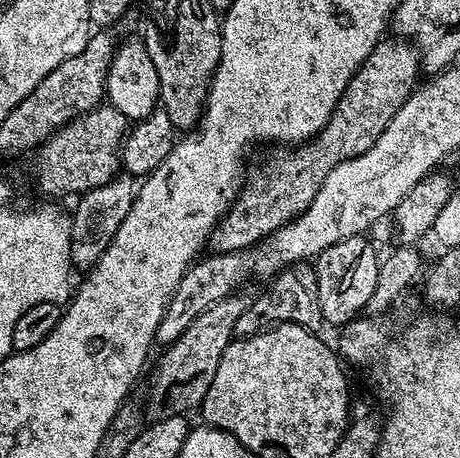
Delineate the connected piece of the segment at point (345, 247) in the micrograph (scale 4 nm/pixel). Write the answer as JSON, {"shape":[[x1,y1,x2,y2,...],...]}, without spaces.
{"shape":[[369,237,345,238,323,254,319,254,313,263,316,284,318,285,318,303,323,323,330,322,335,328,341,328,347,322,353,322,369,307,372,292,376,292,376,280,380,265,380,254,374,251]]}

